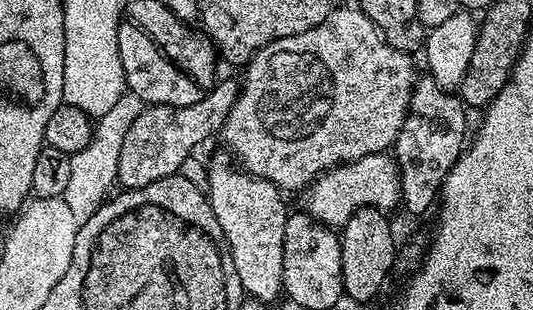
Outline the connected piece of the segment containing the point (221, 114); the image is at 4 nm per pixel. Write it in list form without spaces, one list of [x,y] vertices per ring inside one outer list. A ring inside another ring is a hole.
[[[230,78],[215,81],[203,93],[199,103],[188,107],[151,106],[147,105],[136,116],[132,128],[128,128],[128,136],[124,136],[124,145],[120,148],[120,164],[118,165],[119,187],[135,190],[144,188],[161,178],[167,178],[181,171],[184,160],[195,153],[194,150],[205,138],[219,133],[232,112],[232,104],[236,104],[240,86]]]

